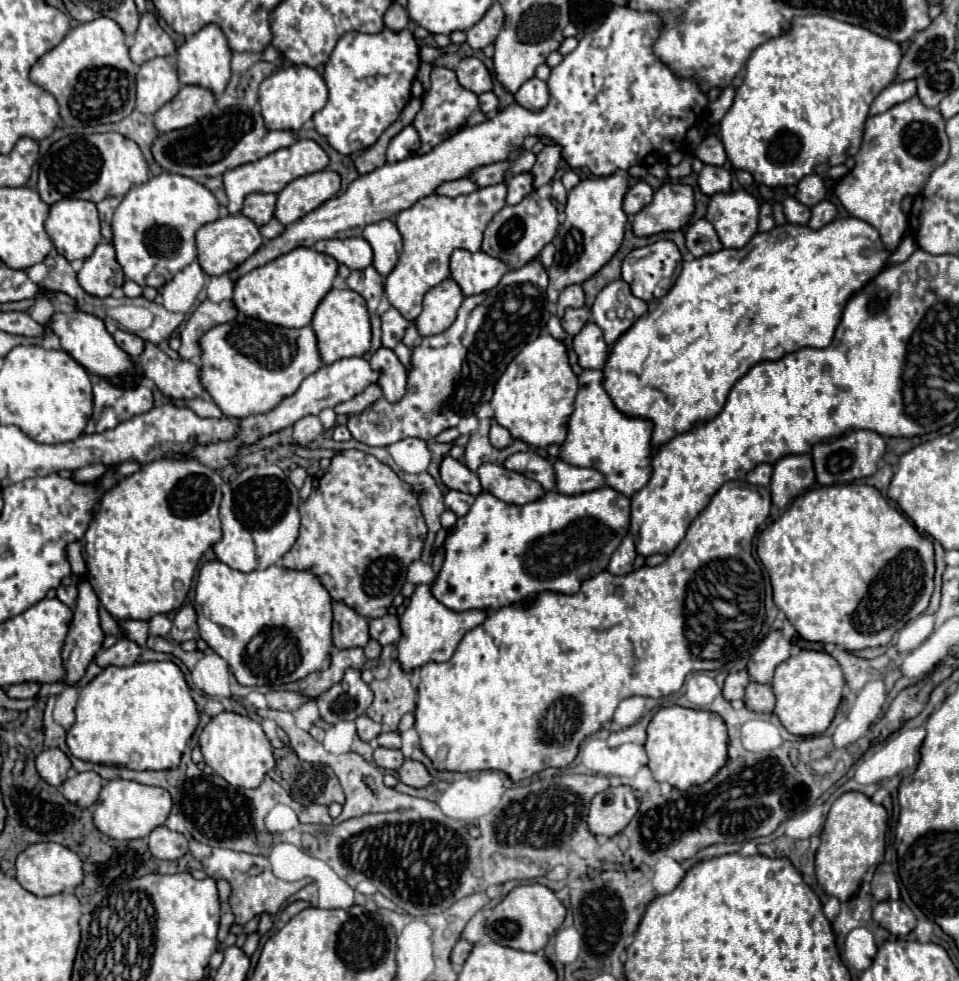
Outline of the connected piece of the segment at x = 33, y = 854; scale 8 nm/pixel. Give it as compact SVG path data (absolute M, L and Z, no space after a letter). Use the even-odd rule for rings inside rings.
M54 842L32 844L16 856L16 880L20 882L22 888L36 896L52 896L64 890L74 890L82 882L80 858L76 858L72 850Z

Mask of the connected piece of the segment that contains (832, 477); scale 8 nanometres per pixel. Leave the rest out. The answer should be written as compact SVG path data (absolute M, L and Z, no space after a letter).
M854 430L846 436L836 438L834 442L816 444L812 448L812 462L816 470L818 484L848 484L858 478L872 476L878 470L878 462L882 460L886 444L880 434L870 430Z

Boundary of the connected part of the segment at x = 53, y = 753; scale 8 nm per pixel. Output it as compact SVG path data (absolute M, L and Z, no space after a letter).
M46 748L36 758L36 770L50 786L62 786L70 766L70 758L58 748Z

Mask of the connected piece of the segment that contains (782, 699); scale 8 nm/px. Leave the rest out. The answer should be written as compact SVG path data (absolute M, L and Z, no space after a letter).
M800 650L776 668L772 688L776 696L774 714L780 718L782 726L794 736L818 736L830 726L840 706L844 674L830 654Z

